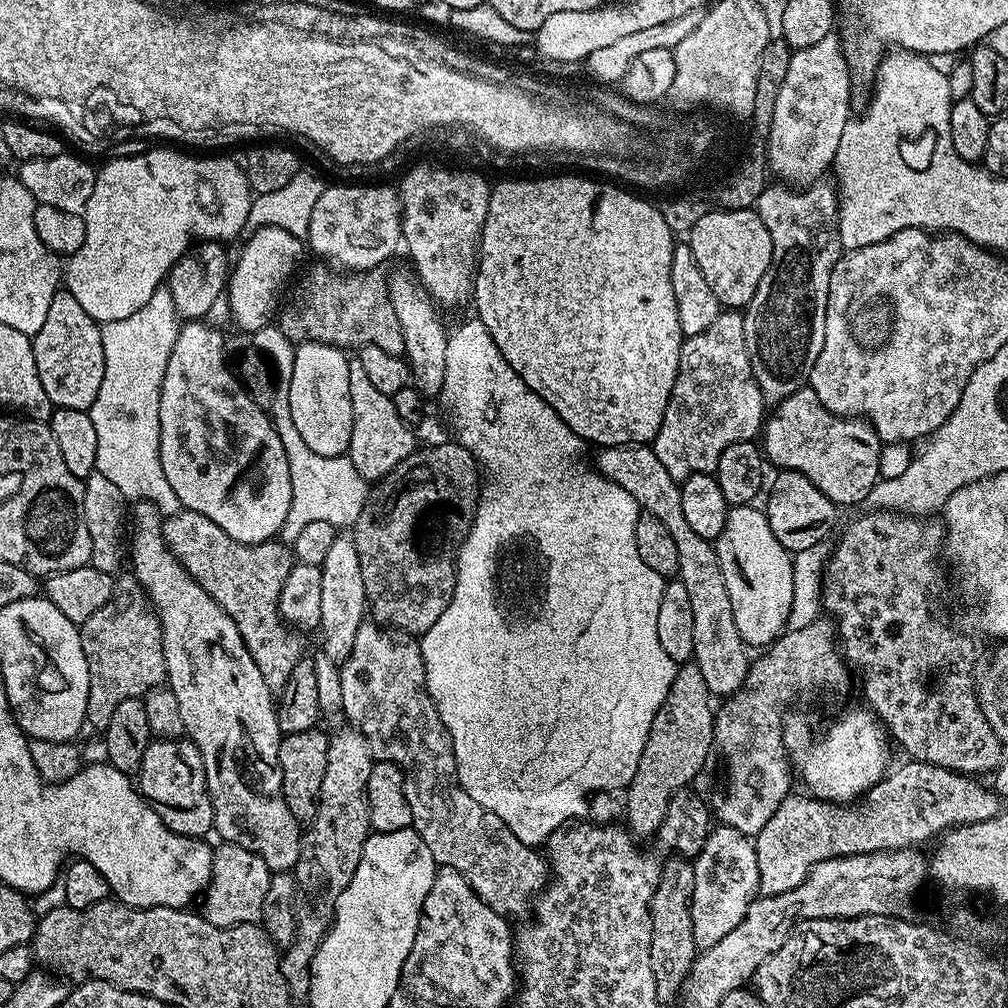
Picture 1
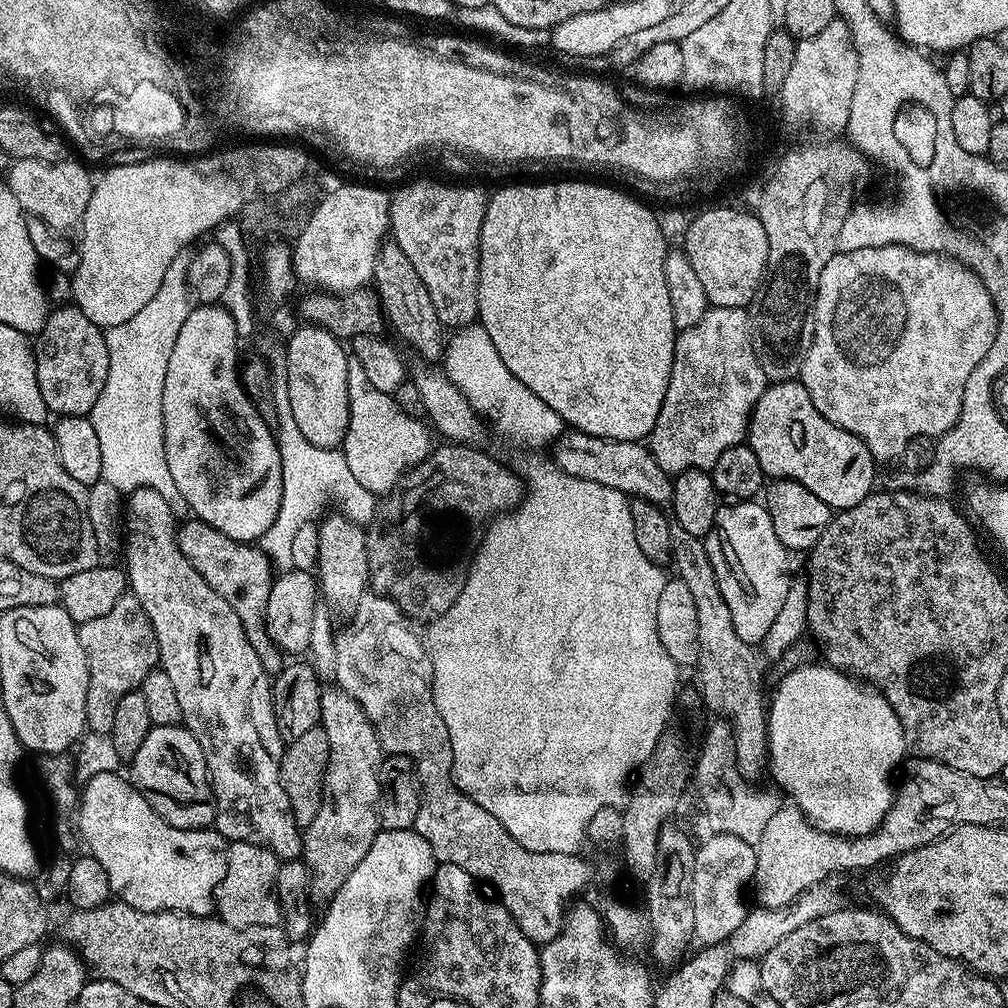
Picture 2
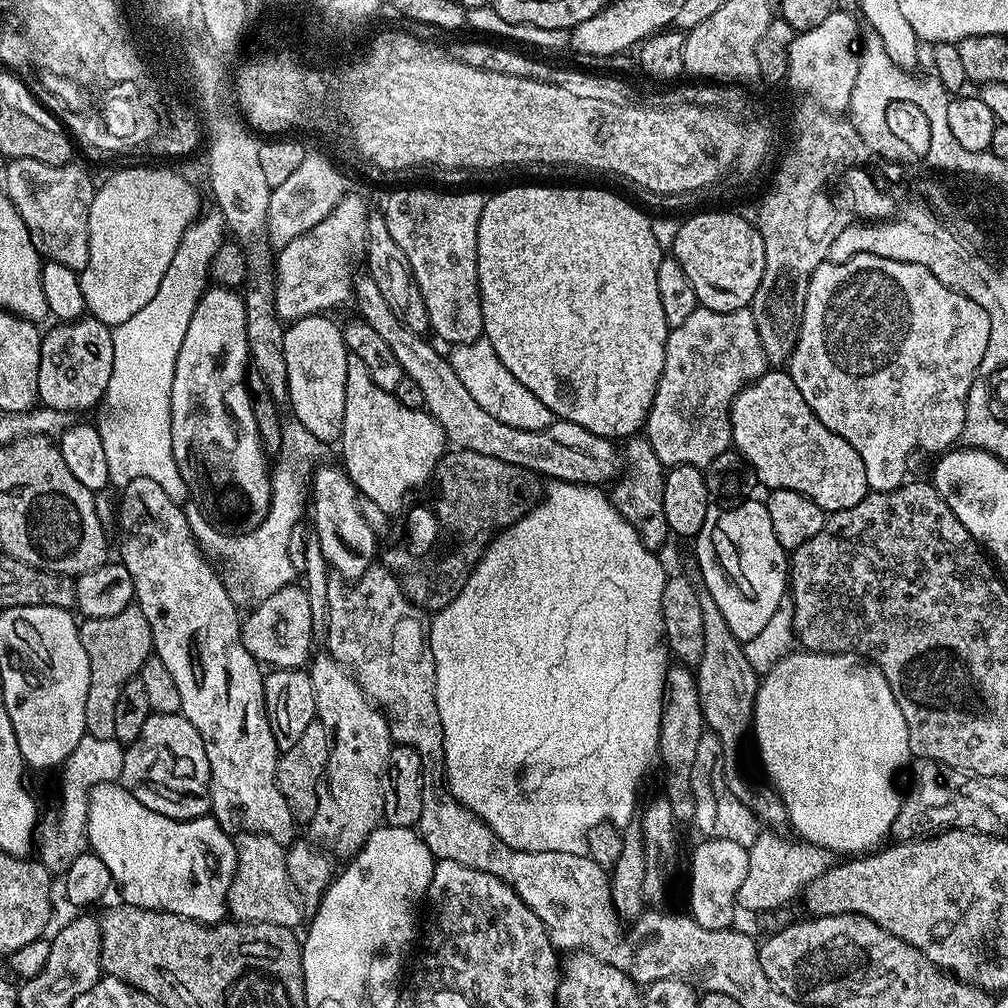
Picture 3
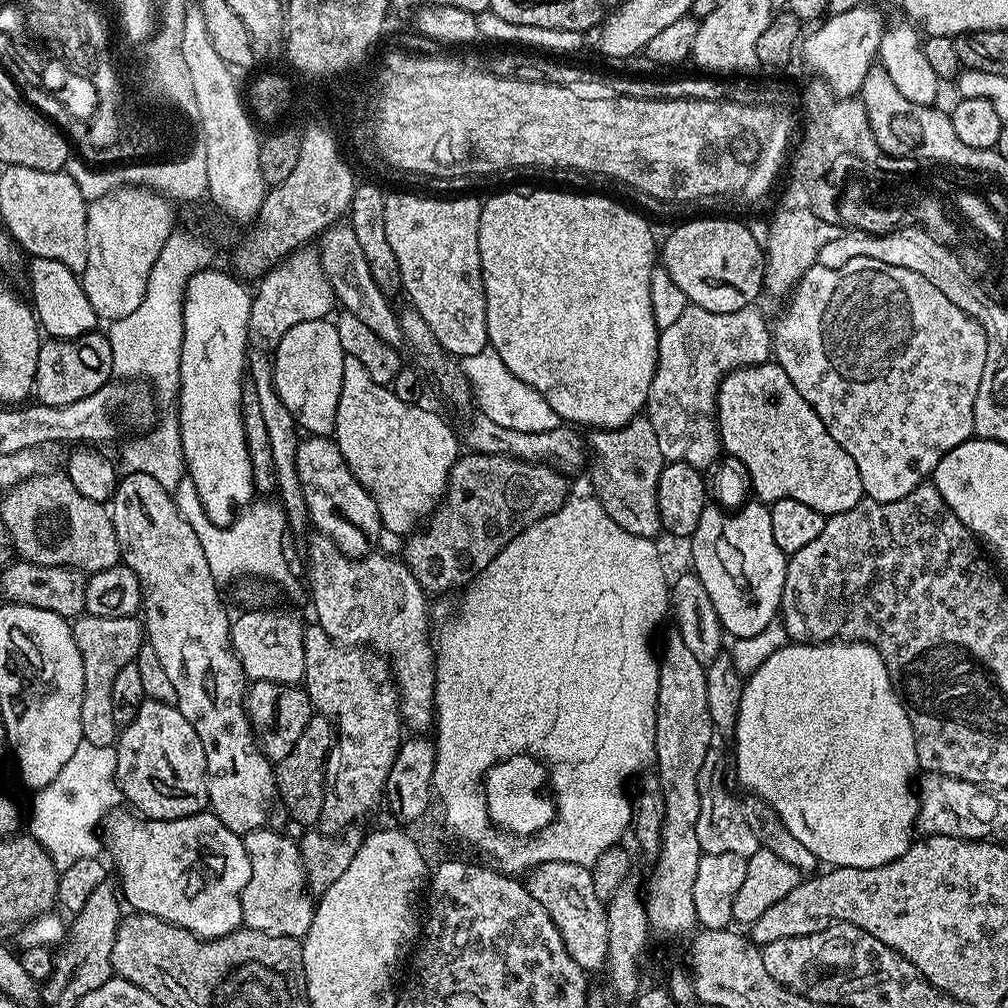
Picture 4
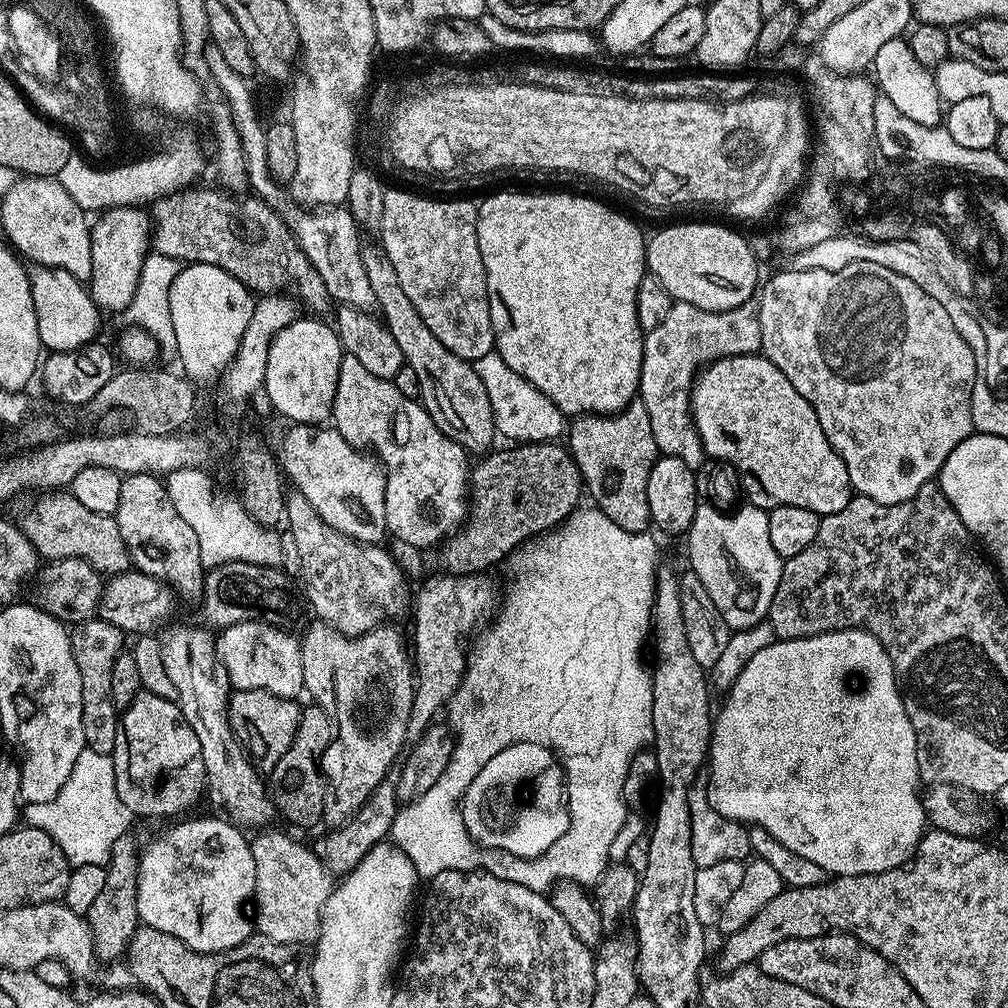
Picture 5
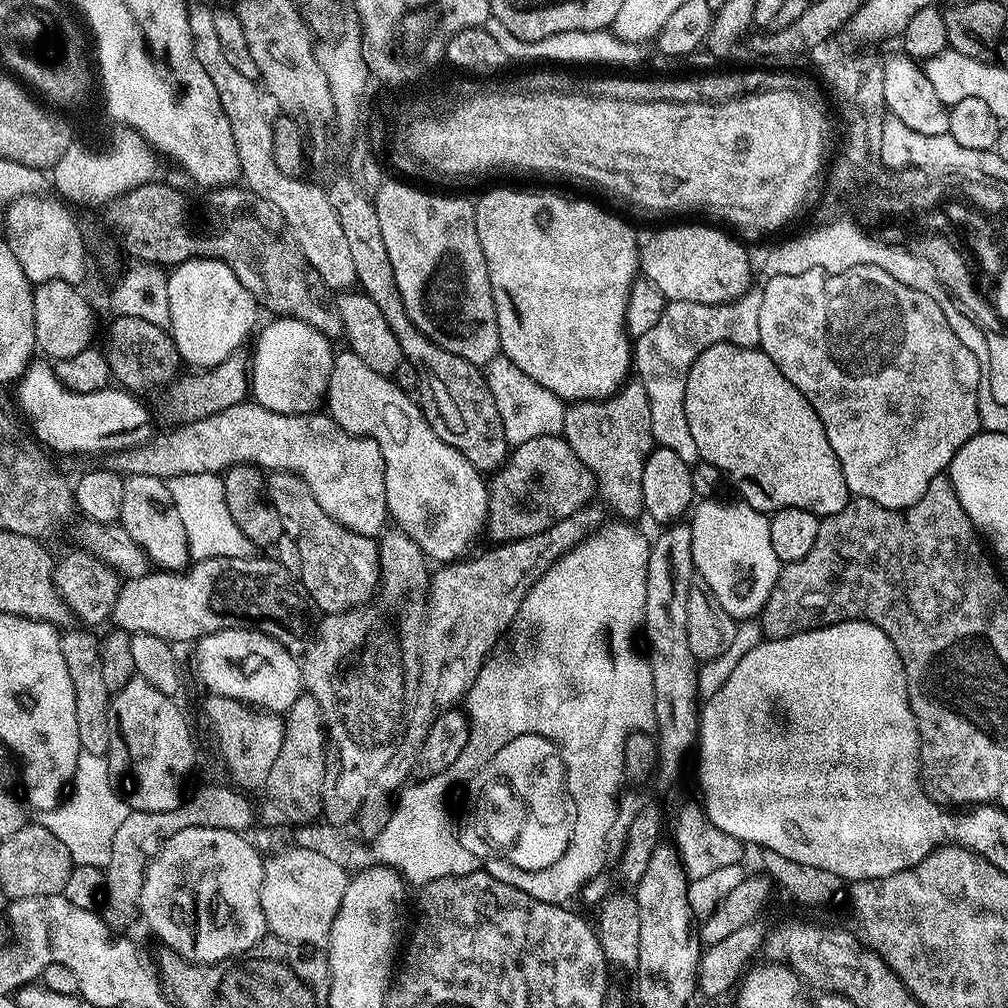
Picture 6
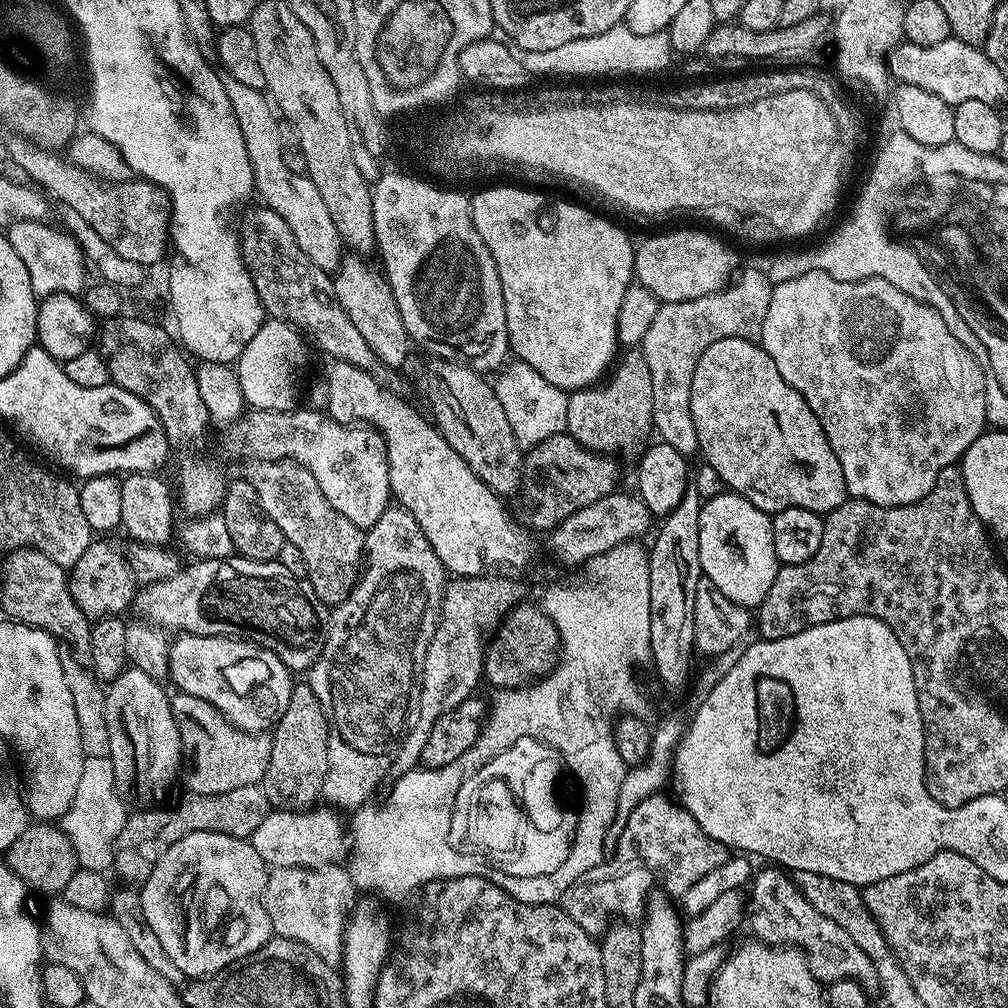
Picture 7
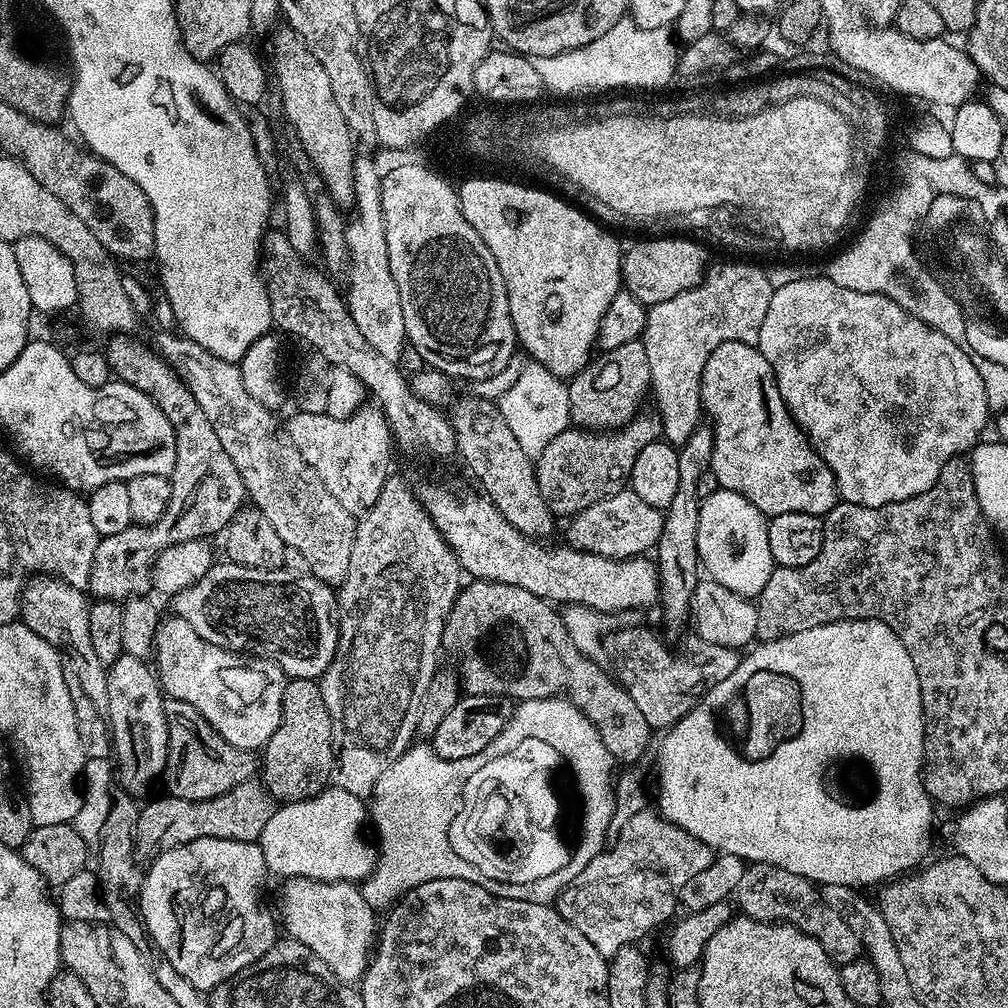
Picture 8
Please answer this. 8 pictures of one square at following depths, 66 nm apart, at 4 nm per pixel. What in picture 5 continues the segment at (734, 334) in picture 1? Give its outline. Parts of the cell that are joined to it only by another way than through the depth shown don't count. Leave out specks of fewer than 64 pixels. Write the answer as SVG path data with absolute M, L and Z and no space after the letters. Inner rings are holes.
M749 302L725 312L698 310L698 306L673 303L666 318L646 333L641 354L638 398L646 406L646 414L650 414L650 430L654 434L657 453L682 458L686 466L699 469L706 457L696 425L692 423L690 397L700 369L724 356L747 356L760 351L760 314L755 303Z

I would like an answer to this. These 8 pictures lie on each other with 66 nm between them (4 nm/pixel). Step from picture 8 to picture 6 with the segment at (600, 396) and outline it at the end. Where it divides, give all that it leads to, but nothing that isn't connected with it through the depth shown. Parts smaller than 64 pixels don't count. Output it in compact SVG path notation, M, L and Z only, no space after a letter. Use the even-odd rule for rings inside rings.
M639 378L629 379L621 384L613 396L605 400L577 400L569 403L564 410L564 441L582 458L582 464L592 471L596 480L596 492L624 522L635 521L636 515L644 512L642 498L642 470L646 466L646 458L652 453L654 441L650 426L650 402L646 398L646 388Z

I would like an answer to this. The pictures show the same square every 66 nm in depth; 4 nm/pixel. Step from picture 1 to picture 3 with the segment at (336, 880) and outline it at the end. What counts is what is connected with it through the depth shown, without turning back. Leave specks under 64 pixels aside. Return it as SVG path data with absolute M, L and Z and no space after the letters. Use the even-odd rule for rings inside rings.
M327 654L313 655L310 660L310 675L314 686L314 702L317 717L327 724L332 734L332 749L328 759L328 771L320 789L320 805L310 825L311 839L329 853L345 852L351 858L359 852L375 828L384 820L384 767L394 747L388 729L388 720L376 704L369 699L356 682L356 677L338 661Z

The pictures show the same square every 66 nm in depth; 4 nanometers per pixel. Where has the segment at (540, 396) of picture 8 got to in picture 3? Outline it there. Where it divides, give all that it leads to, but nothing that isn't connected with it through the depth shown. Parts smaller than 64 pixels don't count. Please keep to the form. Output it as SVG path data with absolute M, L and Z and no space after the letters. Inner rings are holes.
M481 338L469 344L457 344L451 349L450 359L454 374L458 374L458 378L462 378L462 386L470 390L470 398L474 398L474 402L478 402L486 414L494 414L498 422L530 430L545 428L552 423L552 411L541 400L534 398L534 394L530 394L530 390L526 390L526 386L522 386L522 382L518 382L510 370L506 370L506 366L502 366L502 358L494 354L494 346L490 346L488 340Z

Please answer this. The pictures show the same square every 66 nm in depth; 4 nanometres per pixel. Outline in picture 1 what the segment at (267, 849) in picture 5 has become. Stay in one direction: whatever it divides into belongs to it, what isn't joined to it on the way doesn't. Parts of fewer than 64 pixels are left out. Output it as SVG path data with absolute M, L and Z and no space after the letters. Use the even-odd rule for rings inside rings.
M224 842L219 846L221 848L217 847L212 854L212 879L208 881L208 886L202 893L204 919L219 928L229 928L235 924L260 924L264 915L266 890L270 886L273 873L268 871L266 862L262 862L262 858L258 858L258 854L254 854L237 844Z

